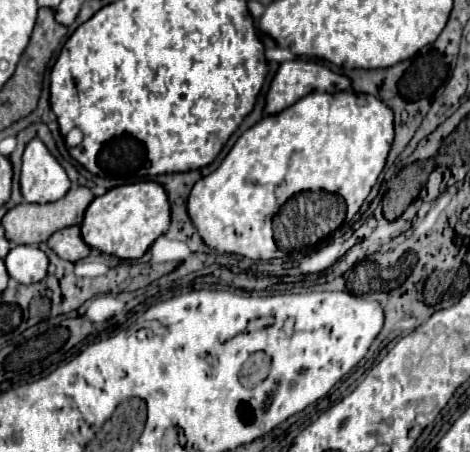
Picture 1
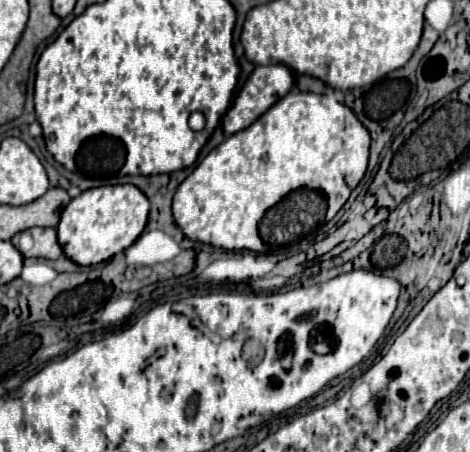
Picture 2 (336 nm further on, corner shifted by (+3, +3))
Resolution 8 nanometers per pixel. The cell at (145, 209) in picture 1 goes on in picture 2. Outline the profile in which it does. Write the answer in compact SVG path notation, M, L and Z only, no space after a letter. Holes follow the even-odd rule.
M108 185L80 193L62 211L58 241L68 259L78 265L96 265L128 249L144 231L150 213L146 195L136 185Z

